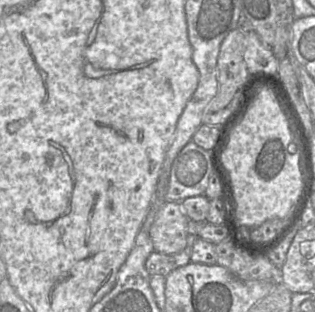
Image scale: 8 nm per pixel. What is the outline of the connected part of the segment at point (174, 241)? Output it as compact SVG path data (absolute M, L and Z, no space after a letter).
M179 202L162 204L149 231L154 252L170 255L191 247L196 237L189 235L189 222Z

